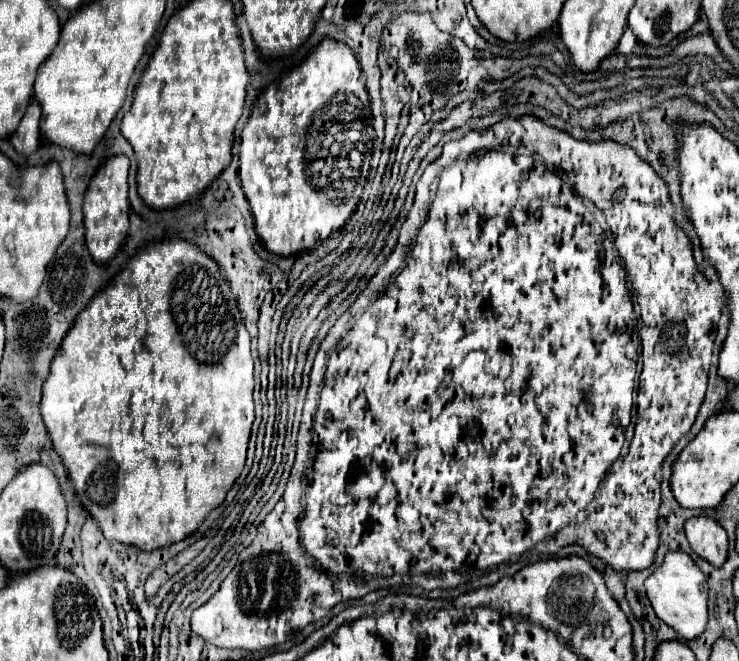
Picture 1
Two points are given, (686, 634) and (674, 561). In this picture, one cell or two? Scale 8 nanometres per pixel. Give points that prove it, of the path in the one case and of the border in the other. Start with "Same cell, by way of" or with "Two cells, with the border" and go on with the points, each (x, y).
Same cell, by way of (669, 580)

